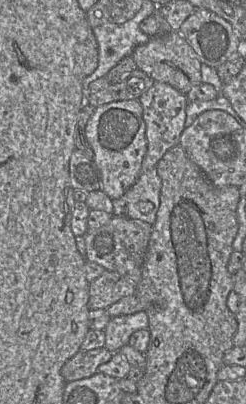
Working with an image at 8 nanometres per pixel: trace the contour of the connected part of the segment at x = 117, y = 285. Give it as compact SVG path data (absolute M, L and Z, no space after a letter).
M106 270L90 283L89 309L107 309L124 297L134 295L136 285L117 272Z

